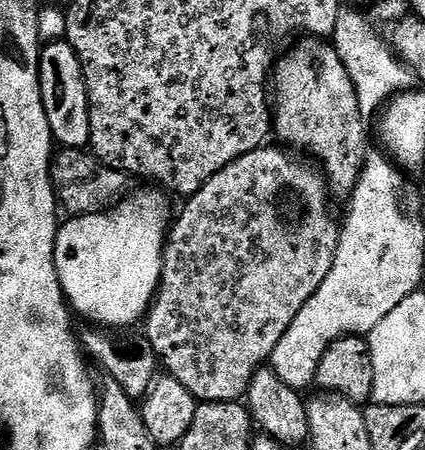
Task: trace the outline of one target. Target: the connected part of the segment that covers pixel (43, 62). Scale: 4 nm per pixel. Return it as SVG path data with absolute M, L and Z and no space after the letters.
M48 41L43 44L40 53L40 92L53 140L60 147L87 148L92 142L88 90L82 65L67 41Z

